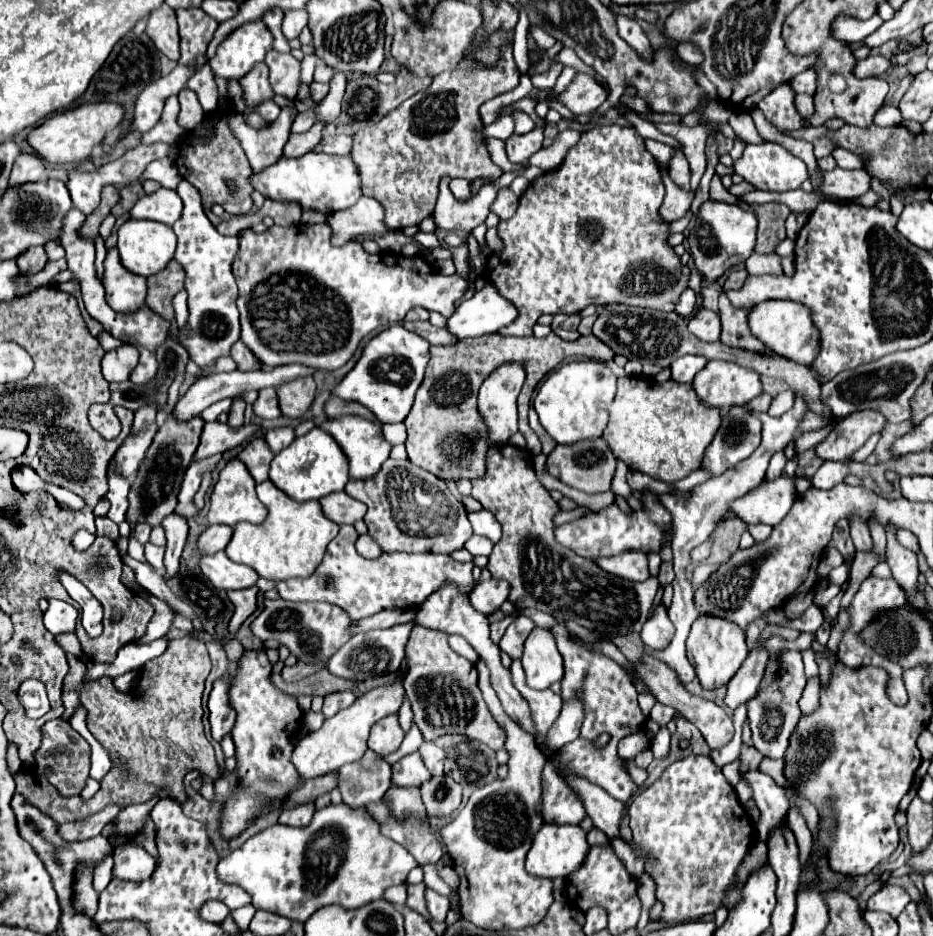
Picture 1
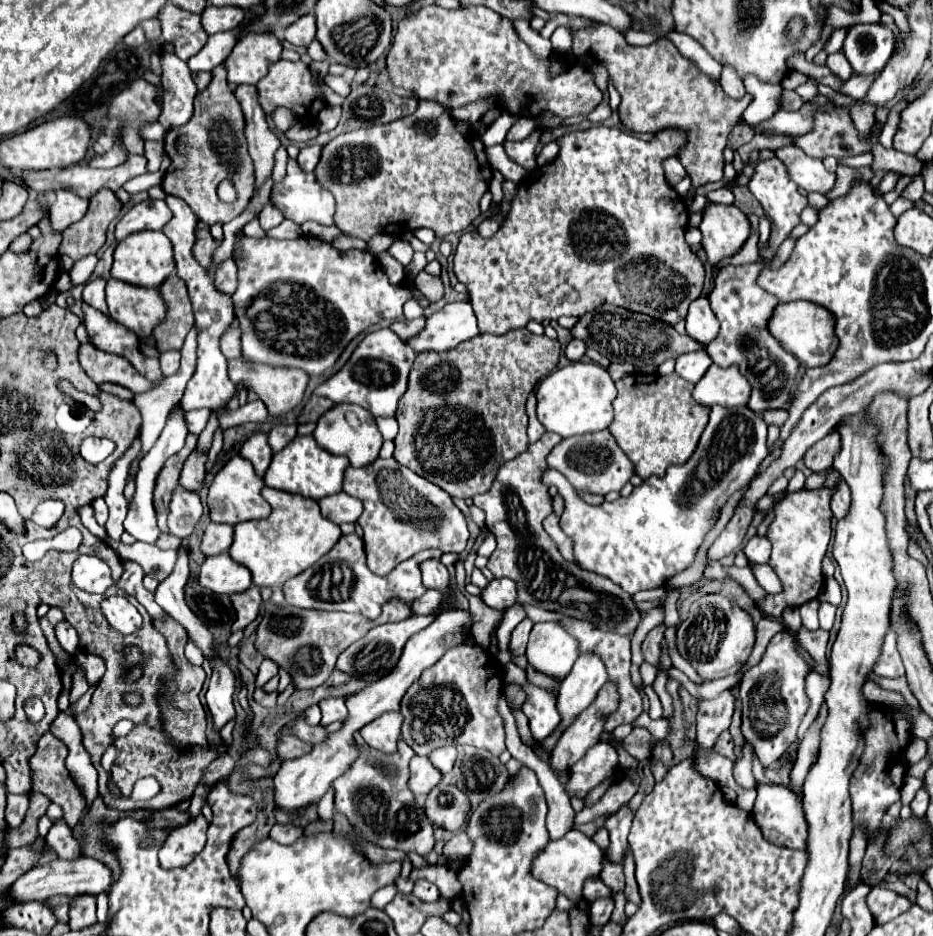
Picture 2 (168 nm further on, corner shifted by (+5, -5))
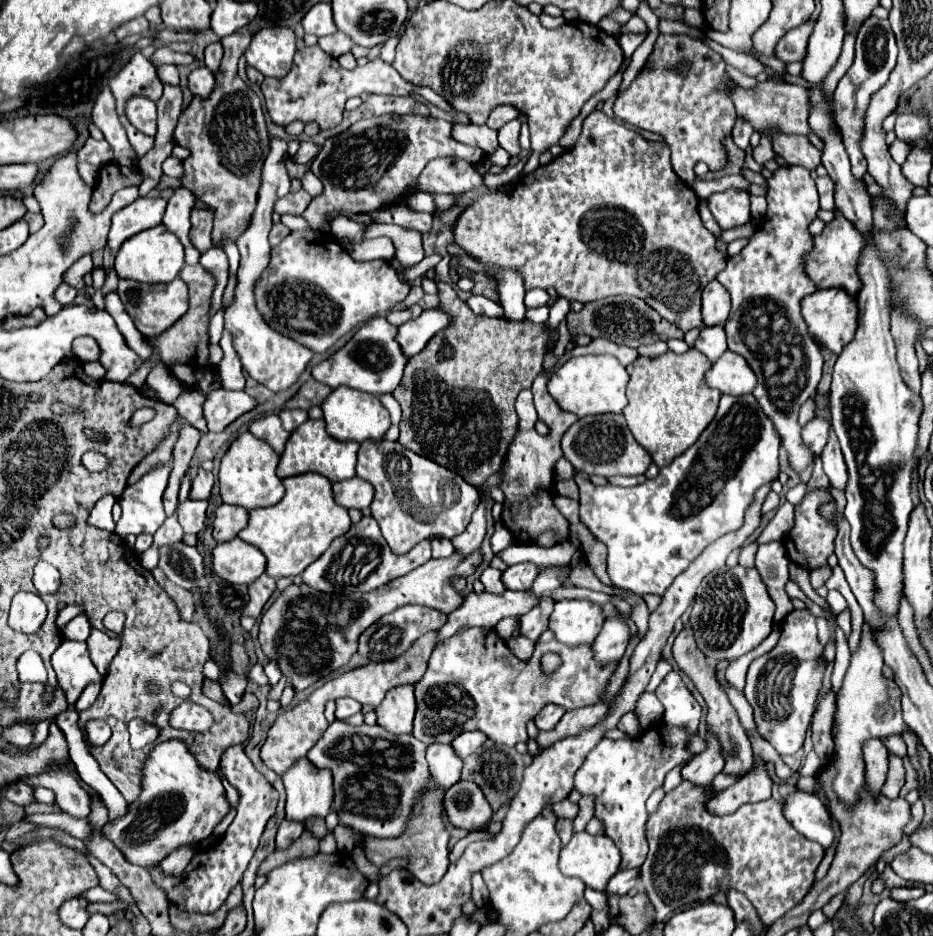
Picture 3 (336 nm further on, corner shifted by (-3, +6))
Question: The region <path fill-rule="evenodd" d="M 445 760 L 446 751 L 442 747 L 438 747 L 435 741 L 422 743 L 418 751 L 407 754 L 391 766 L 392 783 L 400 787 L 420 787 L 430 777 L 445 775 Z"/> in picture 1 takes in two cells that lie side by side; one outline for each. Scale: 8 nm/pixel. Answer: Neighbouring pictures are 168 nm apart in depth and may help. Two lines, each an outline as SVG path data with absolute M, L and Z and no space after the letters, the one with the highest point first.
M435 741L422 743L417 752L421 754L432 777L445 775L446 751L442 747L438 747Z
M420 753L407 754L391 766L392 783L400 787L420 787L432 777Z

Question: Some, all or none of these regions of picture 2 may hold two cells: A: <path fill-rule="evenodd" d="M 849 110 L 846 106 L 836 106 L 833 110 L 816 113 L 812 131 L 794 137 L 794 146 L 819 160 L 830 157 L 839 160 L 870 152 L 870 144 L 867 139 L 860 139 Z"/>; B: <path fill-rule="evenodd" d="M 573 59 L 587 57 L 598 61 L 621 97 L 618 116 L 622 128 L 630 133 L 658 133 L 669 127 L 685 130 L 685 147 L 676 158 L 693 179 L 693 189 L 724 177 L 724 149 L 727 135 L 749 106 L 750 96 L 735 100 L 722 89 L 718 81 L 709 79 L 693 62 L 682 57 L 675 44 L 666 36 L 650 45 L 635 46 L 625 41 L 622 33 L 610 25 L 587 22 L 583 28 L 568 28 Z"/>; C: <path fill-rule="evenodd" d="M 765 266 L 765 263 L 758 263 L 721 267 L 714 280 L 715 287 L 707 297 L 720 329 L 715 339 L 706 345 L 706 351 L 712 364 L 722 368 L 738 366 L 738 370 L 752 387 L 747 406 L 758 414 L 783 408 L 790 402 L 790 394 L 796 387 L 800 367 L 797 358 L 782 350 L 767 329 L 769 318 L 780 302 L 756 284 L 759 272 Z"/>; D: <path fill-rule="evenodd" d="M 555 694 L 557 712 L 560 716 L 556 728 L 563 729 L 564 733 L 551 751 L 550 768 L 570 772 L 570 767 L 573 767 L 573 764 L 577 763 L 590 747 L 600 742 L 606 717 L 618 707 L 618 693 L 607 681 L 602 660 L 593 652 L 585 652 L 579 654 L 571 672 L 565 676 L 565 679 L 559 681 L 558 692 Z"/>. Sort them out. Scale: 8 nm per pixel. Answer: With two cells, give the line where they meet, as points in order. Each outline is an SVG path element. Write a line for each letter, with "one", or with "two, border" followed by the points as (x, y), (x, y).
A: one
B: one
C: one
D: two, border (606, 680), (594, 699), (572, 721), (565, 731)

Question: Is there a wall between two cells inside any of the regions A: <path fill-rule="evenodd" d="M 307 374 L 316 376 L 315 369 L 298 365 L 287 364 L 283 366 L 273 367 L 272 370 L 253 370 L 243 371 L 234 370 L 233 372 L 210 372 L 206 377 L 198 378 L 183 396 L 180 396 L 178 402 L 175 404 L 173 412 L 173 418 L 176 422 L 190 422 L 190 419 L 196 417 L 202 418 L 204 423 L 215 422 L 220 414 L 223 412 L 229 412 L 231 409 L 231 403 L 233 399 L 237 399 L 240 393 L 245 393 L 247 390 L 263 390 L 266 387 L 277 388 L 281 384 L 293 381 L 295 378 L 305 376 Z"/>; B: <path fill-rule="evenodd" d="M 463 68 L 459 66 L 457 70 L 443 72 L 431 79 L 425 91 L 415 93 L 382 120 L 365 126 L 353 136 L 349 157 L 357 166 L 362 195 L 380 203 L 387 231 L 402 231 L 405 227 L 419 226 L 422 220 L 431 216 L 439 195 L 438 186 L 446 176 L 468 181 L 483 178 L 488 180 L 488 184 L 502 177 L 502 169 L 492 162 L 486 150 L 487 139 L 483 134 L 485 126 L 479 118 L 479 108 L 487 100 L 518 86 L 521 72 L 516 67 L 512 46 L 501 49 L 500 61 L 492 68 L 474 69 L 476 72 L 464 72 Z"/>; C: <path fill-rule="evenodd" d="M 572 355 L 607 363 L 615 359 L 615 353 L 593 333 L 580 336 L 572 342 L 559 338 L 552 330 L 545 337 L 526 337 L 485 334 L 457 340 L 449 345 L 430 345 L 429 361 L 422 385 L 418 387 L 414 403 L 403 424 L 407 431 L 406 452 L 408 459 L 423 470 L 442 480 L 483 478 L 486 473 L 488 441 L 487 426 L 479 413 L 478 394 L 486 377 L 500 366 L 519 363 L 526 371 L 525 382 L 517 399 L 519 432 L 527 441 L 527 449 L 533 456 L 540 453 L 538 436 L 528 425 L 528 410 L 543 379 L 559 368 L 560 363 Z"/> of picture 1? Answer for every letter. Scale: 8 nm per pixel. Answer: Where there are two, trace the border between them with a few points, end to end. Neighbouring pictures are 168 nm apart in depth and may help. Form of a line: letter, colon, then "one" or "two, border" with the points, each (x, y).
A: two, border (231, 400), (228, 397), (218, 400), (208, 405), (199, 416)
B: one
C: one

